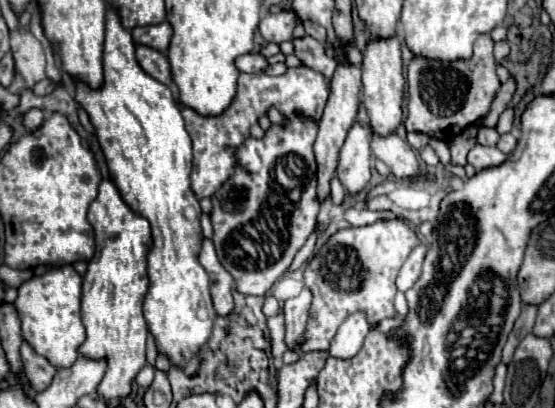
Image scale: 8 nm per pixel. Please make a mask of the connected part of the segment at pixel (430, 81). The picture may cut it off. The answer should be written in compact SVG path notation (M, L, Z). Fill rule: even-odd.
M488 33L476 39L472 59L464 61L432 61L414 57L408 65L408 117L406 131L420 131L430 137L450 141L460 135L468 125L490 111L490 103L500 89L494 59L494 41Z

